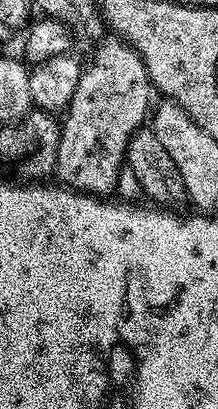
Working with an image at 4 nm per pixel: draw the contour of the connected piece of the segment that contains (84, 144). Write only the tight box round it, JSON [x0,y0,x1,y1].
[54,34,153,198]

